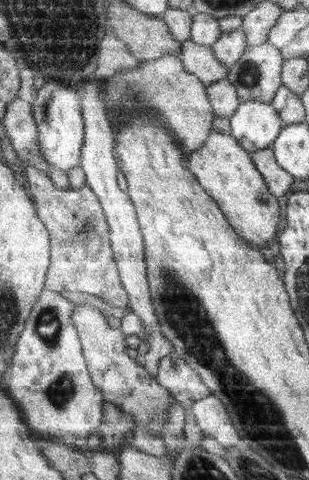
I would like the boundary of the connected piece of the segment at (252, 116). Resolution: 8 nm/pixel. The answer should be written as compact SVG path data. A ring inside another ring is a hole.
M250 100L239 105L231 120L232 135L249 152L272 147L283 130L283 121L269 103Z

